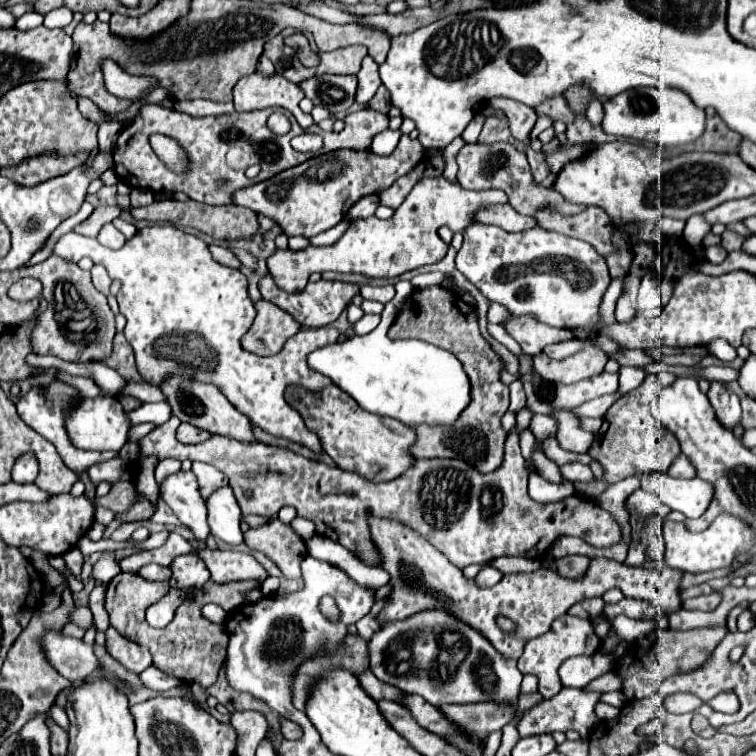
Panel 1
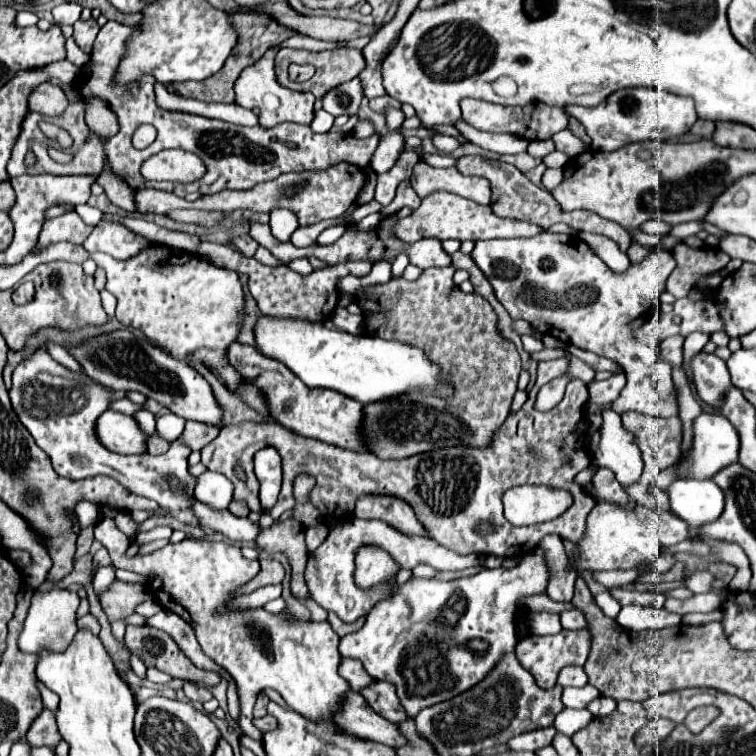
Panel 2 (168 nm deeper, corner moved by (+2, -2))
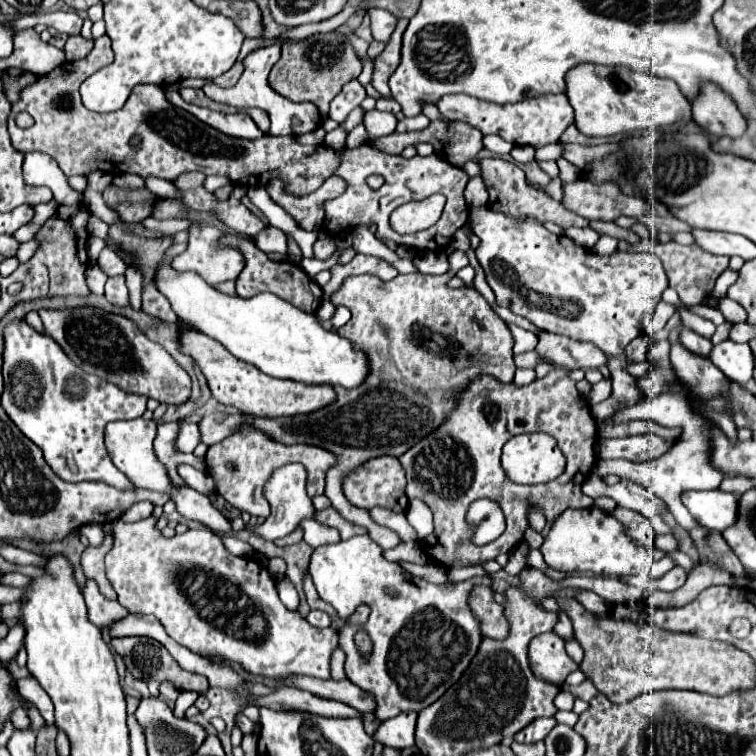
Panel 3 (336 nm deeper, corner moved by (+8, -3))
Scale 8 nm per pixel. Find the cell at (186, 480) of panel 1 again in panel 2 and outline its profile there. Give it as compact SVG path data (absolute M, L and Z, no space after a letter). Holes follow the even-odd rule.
M37 351L33 357L23 361L13 371L13 387L9 391L13 409L19 421L27 427L33 435L35 443L49 455L53 461L53 469L67 479L85 479L89 475L109 475L121 481L129 491L155 499L159 507L169 511L189 511L193 507L193 491L195 491L195 477L189 475L187 457L189 449L181 445L176 439L171 443L169 451L155 457L151 453L141 455L119 455L107 451L95 437L95 421L109 407L111 399L125 397L123 391L105 391L93 379L73 373L67 377L59 377L57 373L73 373L59 365L47 351ZM169 477L177 479L181 487L173 493L169 485Z

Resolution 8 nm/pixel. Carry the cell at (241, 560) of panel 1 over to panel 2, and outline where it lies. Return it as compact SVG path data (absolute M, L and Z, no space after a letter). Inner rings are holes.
M107 517L95 525L95 539L107 547L115 567L157 575L149 591L163 607L175 607L175 611L193 625L203 653L221 665L237 683L237 725L247 737L255 741L263 739L263 733L253 725L253 703L255 695L267 687L279 691L287 705L299 715L315 723L331 725L337 733L349 733L335 721L337 713L343 709L349 683L337 673L341 663L341 655L337 651L339 635L327 621L301 623L285 617L283 613L269 613L261 607L226 611L225 605L233 599L233 591L259 573L259 561L243 557L237 545L211 543L205 539L183 539L181 543L169 543L151 555L125 557L129 537L115 527L113 519ZM153 585L159 585L159 589L153 589Z

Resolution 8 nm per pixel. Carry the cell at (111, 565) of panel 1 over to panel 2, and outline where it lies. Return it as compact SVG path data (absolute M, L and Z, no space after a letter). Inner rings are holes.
M53 589L53 591L35 591L31 597L29 615L25 619L23 633L19 637L19 649L25 653L39 653L39 651L61 651L73 641L77 633L77 607L79 595L67 589Z

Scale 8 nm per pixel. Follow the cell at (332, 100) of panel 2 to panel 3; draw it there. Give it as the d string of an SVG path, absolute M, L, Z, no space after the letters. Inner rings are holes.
M359 80L347 82L343 86L343 90L335 96L335 100L331 102L331 110L329 110L329 118L337 120L339 124L343 124L349 116L349 112L353 108L357 108L365 98L365 88L359 84Z

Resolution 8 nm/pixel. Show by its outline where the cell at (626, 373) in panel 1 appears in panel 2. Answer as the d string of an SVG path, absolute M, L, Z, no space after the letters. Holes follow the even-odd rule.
M605 409L601 415L605 421L601 427L601 443L591 453L591 461L609 467L621 485L637 483L644 463L635 435L623 427L621 415L613 409Z

